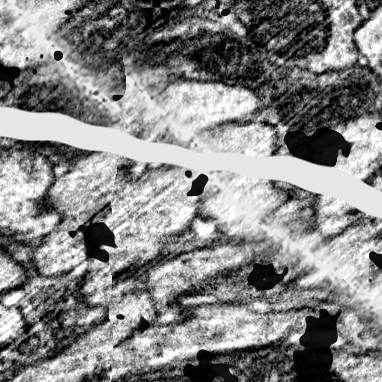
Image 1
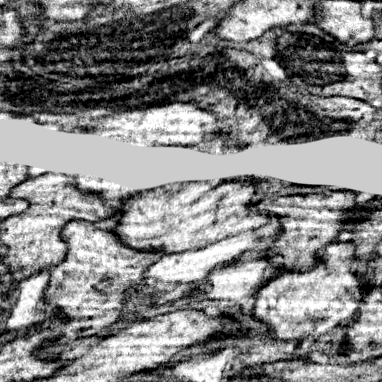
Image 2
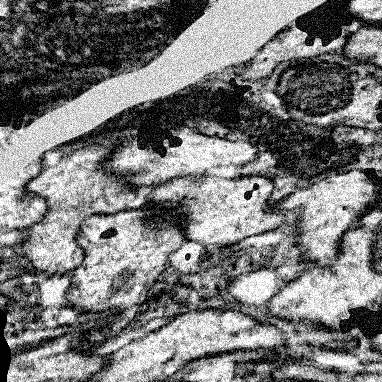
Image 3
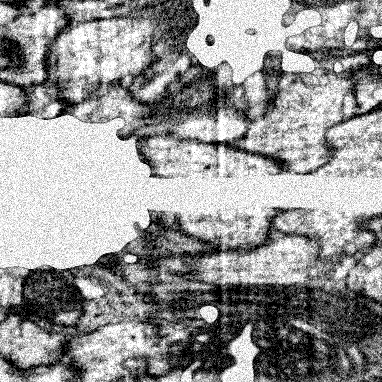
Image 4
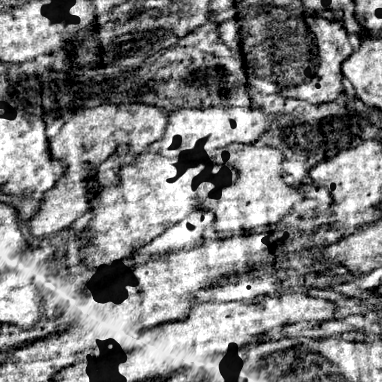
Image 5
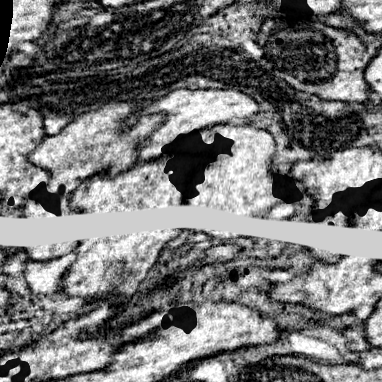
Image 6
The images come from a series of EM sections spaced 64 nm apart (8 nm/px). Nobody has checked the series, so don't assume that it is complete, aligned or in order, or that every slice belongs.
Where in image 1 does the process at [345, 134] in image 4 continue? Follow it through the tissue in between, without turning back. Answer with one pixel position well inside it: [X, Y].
[135, 119]

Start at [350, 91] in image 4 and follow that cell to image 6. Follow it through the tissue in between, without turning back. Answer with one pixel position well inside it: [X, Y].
[120, 241]

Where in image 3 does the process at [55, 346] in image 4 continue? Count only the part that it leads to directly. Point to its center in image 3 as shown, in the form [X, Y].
[369, 45]

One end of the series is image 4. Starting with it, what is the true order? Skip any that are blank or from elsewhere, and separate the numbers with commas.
4, 2, 3, 6, 1, 5

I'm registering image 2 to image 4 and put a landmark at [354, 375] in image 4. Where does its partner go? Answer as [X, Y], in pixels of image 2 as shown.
[8, 51]

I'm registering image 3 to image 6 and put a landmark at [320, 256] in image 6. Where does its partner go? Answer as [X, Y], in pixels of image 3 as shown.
[325, 252]

